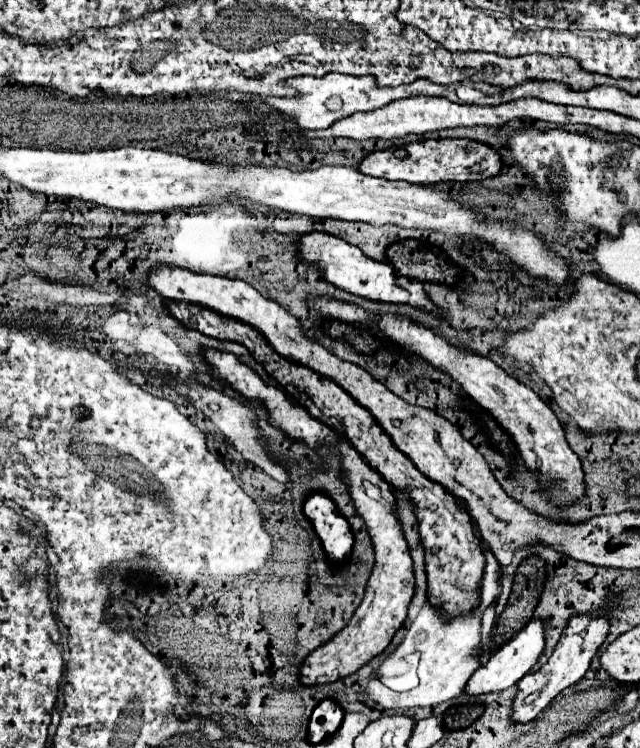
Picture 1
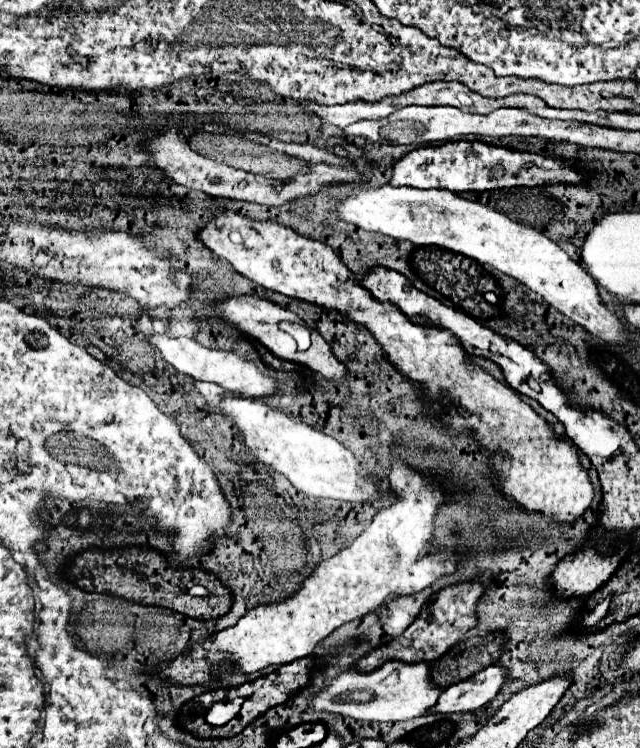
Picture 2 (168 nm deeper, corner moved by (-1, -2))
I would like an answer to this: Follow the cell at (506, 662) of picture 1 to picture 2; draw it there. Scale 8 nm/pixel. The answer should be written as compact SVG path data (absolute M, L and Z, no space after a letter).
M489 666L469 680L451 684L445 688L437 704L427 714L453 714L453 712L473 712L493 700L505 682L505 670L499 666Z

